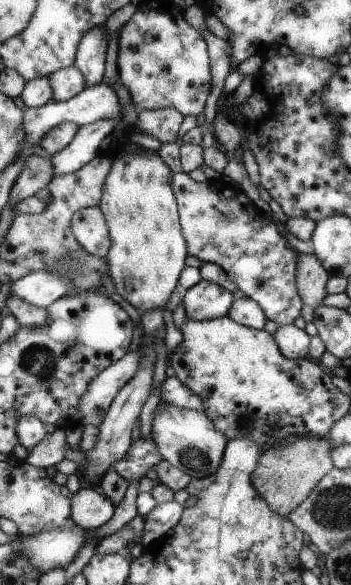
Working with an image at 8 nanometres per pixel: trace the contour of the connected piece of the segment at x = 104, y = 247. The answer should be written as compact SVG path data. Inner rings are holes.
M98 206L75 211L73 231L75 238L89 254L105 258L110 252L113 239L106 217Z

